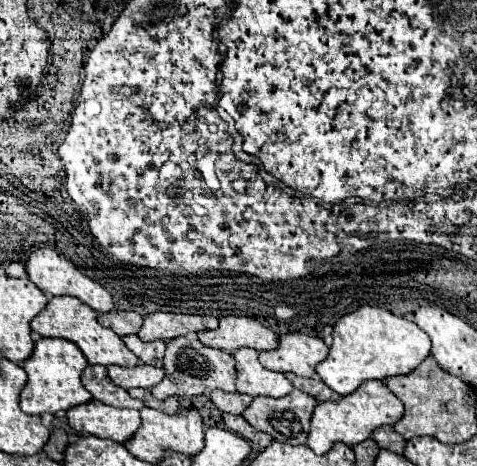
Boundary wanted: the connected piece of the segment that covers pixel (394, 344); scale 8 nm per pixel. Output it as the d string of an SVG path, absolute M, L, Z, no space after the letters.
M362 306L352 314L342 316L334 326L334 344L324 362L318 364L318 376L322 382L338 392L340 396L348 396L360 384L368 380L386 380L390 376L406 376L426 356L430 356L430 338L422 332L414 322L394 316L386 308L378 306Z

